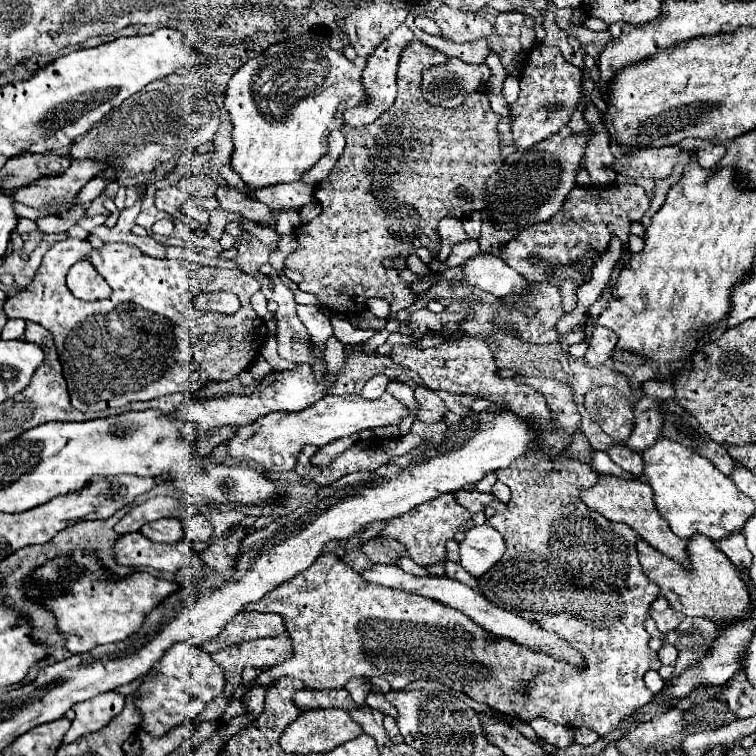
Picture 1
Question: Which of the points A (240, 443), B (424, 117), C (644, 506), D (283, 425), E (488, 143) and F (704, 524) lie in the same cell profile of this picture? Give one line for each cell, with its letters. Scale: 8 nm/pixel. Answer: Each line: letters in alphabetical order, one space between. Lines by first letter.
A D
B E
C
F

